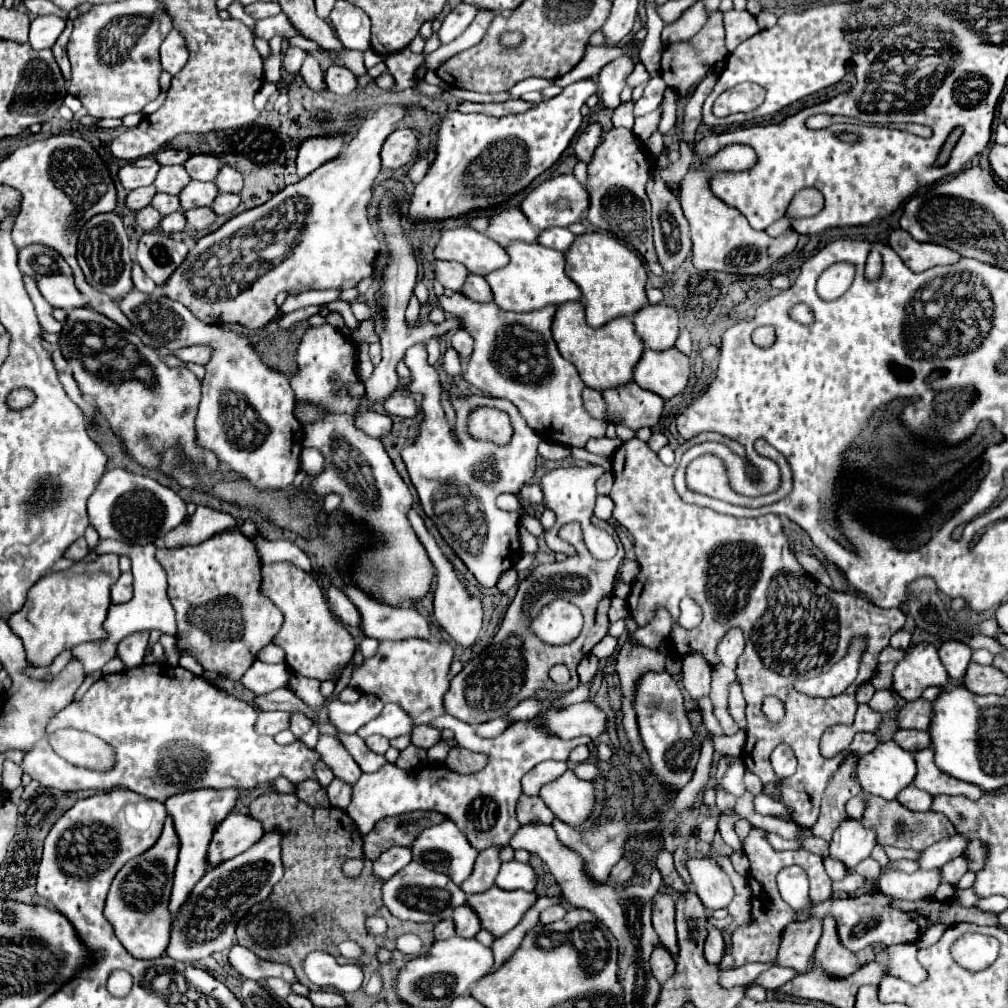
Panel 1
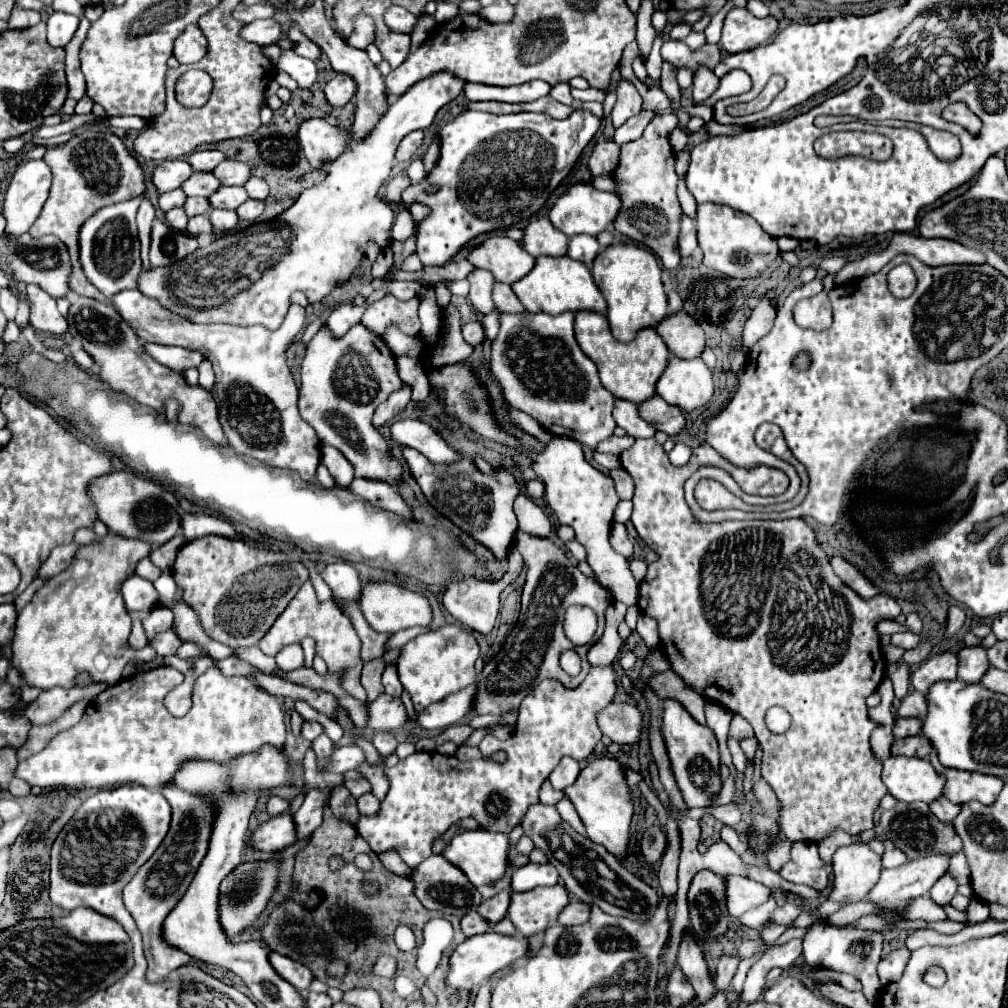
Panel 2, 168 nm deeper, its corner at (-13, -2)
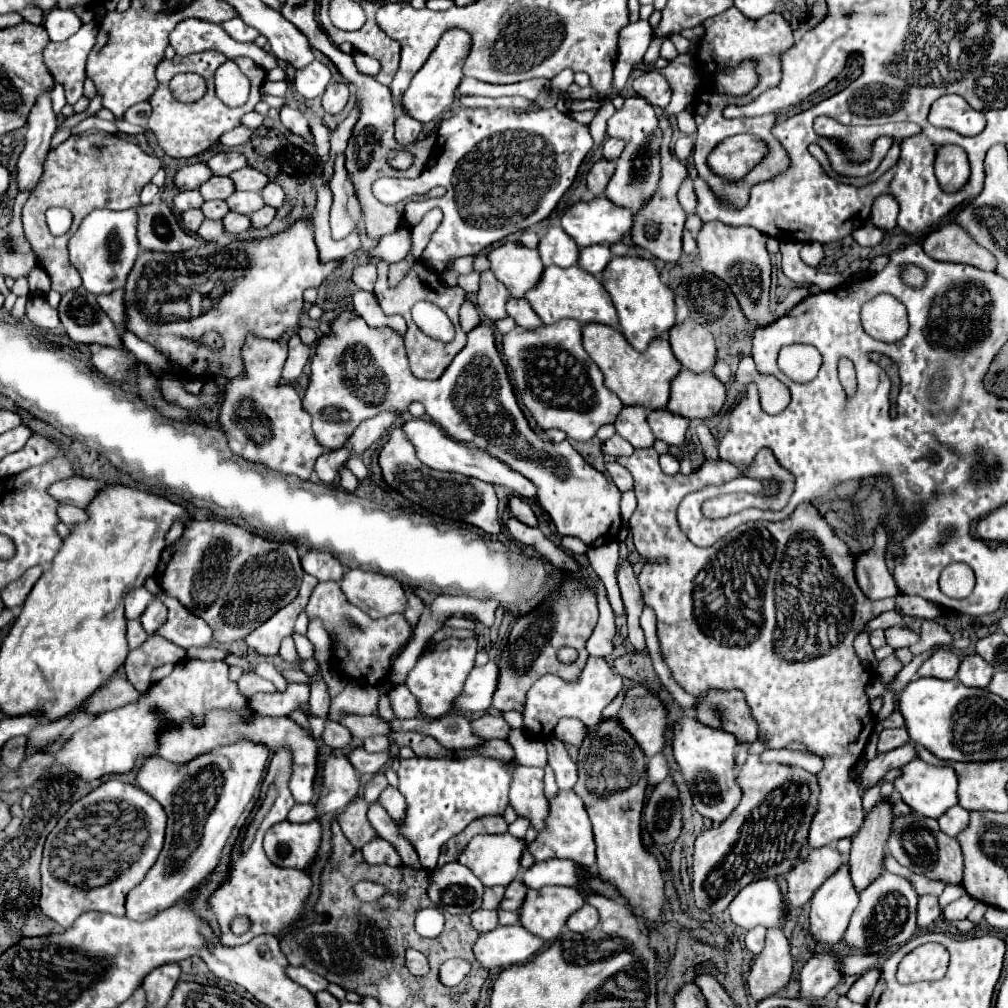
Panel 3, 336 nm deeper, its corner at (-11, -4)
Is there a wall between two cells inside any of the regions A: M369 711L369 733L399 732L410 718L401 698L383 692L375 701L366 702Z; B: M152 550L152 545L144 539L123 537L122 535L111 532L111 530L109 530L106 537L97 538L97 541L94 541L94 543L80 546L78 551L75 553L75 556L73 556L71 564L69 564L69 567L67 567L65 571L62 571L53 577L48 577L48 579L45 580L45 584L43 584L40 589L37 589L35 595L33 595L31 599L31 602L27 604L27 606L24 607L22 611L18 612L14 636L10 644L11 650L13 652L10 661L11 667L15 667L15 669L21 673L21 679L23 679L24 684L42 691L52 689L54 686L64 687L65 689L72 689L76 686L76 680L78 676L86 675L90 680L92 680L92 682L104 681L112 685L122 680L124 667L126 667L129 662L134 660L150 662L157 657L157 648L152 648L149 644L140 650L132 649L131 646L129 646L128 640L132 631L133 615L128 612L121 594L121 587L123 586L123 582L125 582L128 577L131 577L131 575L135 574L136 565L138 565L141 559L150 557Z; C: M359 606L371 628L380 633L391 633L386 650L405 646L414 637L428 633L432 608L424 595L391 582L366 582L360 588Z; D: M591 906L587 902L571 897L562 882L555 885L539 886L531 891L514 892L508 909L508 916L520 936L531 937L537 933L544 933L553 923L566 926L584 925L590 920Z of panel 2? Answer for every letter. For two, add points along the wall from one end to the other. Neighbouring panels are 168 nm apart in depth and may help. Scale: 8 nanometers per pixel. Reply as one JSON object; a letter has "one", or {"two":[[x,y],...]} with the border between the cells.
{"A":"one","B":"one","C":{"two":[[428,626],[410,626],[392,634]]},"D":{"two":[[571,897],[557,916],[557,922]]}}

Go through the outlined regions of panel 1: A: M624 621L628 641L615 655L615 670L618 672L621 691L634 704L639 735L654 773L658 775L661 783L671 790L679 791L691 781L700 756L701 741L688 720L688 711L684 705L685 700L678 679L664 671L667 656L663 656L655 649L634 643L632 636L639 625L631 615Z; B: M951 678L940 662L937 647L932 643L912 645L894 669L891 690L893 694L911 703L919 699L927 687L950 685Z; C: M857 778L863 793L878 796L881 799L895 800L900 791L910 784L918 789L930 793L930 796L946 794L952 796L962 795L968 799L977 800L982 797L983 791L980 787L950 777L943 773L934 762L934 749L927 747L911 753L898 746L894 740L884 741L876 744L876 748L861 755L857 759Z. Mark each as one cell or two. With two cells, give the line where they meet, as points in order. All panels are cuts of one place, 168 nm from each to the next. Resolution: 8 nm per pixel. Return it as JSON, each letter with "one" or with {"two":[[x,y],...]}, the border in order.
{"A":{"two":[[663,670],[647,670],[634,683],[633,702]]},"B":"one","C":{"two":[[913,753],[912,756],[916,767],[912,780],[913,783]]}}

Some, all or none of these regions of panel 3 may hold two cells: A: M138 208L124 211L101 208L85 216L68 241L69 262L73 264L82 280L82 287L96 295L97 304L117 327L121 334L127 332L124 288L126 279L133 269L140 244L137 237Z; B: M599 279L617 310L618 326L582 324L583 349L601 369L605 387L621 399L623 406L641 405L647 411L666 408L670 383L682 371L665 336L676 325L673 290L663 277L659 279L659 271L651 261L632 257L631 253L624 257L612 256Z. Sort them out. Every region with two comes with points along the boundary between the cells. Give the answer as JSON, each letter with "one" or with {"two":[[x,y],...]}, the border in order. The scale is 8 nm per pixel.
{"A":{"two":[[123,289],[117,288],[106,294],[96,296]]},"B":{"two":[[617,326],[624,338],[637,350],[643,350],[656,337],[664,335]]}}

